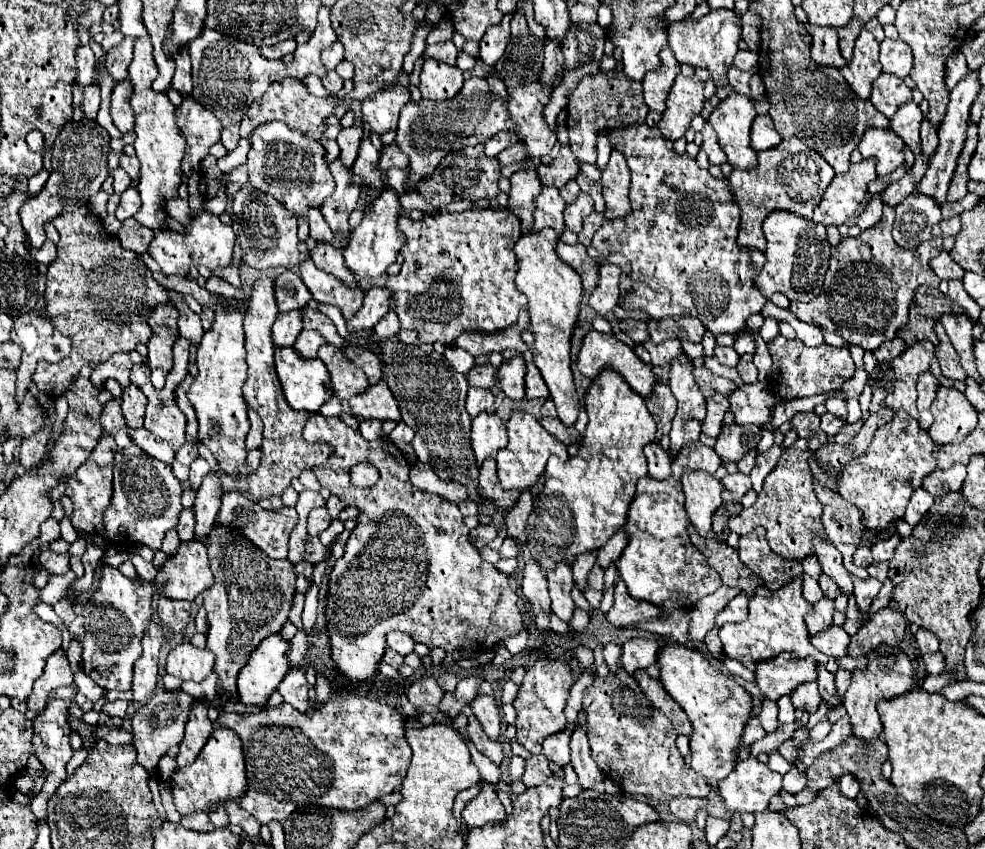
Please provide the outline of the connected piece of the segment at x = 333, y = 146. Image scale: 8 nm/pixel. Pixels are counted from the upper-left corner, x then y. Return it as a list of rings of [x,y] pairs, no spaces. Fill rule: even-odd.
[[[323,138],[321,144],[323,144],[323,148],[325,148],[325,162],[327,162],[327,164],[335,162],[335,160],[339,158],[339,146],[337,146],[337,142]]]

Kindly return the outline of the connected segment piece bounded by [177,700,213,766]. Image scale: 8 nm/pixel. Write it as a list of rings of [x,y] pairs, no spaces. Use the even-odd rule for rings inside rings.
[[[199,700],[193,702],[187,724],[185,724],[185,738],[179,744],[179,754],[177,754],[177,764],[187,766],[195,762],[199,756],[203,744],[207,742],[207,736],[211,736],[213,724],[207,718],[207,706]]]

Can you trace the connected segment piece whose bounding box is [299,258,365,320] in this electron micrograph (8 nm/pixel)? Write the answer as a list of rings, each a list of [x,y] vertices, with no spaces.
[[[311,258],[303,260],[299,268],[301,268],[301,278],[305,286],[313,292],[313,298],[323,304],[339,306],[347,320],[351,320],[363,306],[363,296],[365,296],[363,290],[345,286],[335,276],[319,270]]]

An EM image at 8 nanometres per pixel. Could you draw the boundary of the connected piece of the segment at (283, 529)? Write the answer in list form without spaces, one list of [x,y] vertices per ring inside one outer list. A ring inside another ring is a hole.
[[[225,492],[223,494],[223,504],[221,510],[215,518],[215,526],[229,526],[233,532],[241,532],[245,534],[247,540],[251,540],[257,548],[261,548],[267,556],[277,558],[277,560],[285,560],[287,558],[287,542],[289,542],[289,534],[291,530],[297,526],[299,516],[295,508],[279,508],[279,510],[263,510],[257,502],[253,502],[251,498],[247,498],[241,492]]]

